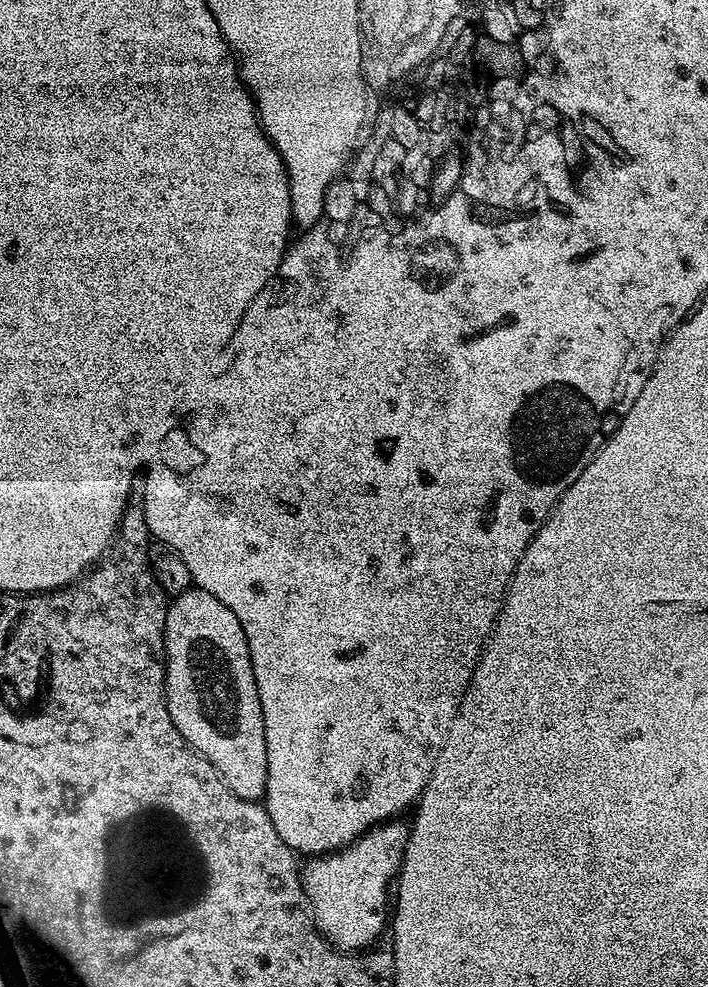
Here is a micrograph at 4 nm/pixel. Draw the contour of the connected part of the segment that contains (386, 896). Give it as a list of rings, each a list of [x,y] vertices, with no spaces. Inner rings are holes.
[[[396,818],[381,822],[340,851],[313,856],[303,861],[304,869],[302,866],[298,875],[300,886],[304,890],[304,899],[310,909],[310,919],[315,931],[319,932],[333,948],[364,950],[367,944],[372,944],[379,938],[383,928],[385,931],[390,920],[390,889],[397,879],[408,841],[409,825],[399,824],[400,822]]]

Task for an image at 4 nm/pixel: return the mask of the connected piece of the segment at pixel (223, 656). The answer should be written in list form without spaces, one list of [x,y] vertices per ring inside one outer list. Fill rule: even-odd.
[[[188,587],[171,597],[164,623],[164,701],[170,722],[199,756],[220,773],[228,789],[243,800],[259,801],[264,795],[266,766],[266,730],[262,718],[262,702],[254,682],[254,666],[250,662],[250,646],[242,630],[242,622],[234,613],[206,590]]]

